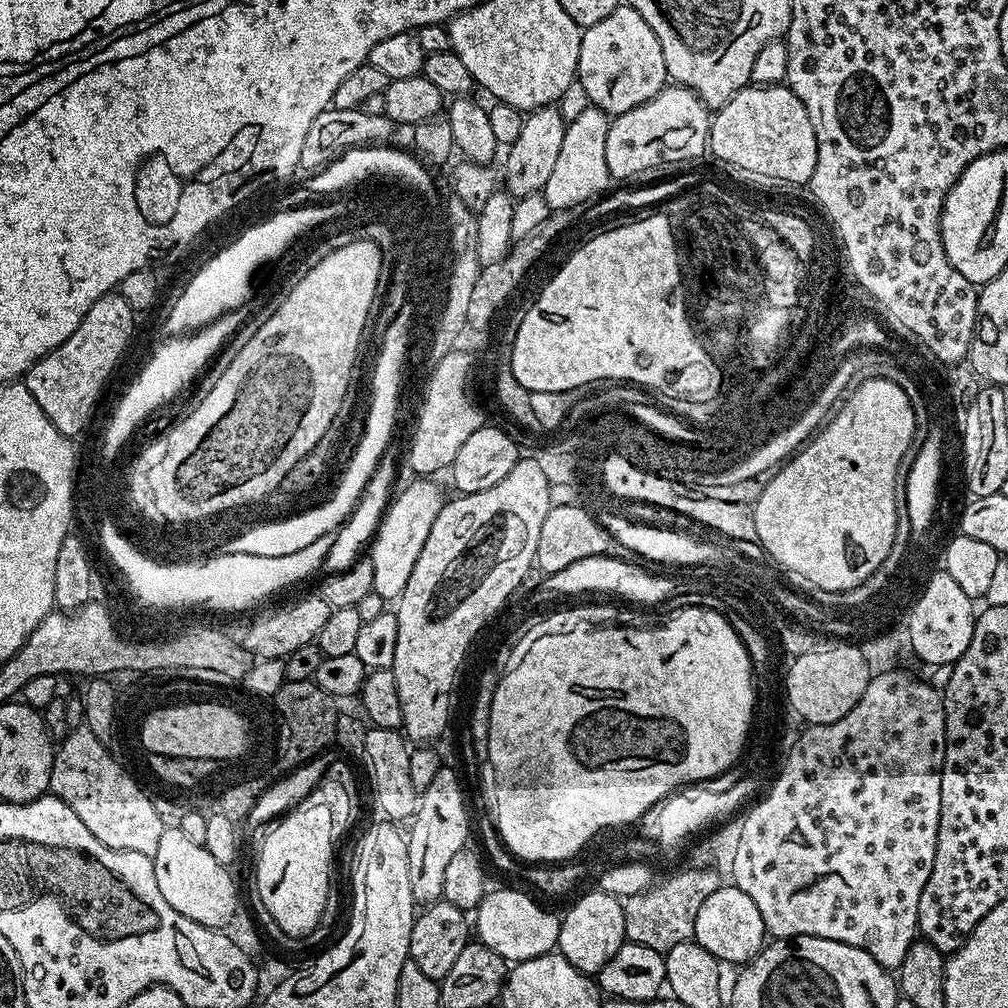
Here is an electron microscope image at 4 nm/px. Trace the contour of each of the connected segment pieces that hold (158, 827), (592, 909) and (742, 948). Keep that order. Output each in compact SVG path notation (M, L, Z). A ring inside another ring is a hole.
M75 727L61 741L61 748L57 749L53 757L51 770L51 782L49 784L49 793L65 801L68 806L80 818L87 830L102 842L104 846L110 846L111 849L126 850L127 852L145 854L153 858L158 852L159 839L162 838L166 822L162 819L163 815L155 810L151 795L147 795L141 786L114 760L110 754L107 743L99 740L94 732L88 727Z
M588 892L581 900L573 902L568 913L563 913L558 934L558 952L566 958L566 962L570 962L570 966L580 972L599 974L602 966L606 966L606 962L610 962L625 943L624 905L608 892Z
M722 886L702 902L694 922L694 940L725 965L743 966L759 954L766 943L762 914L754 906L754 898L735 886Z

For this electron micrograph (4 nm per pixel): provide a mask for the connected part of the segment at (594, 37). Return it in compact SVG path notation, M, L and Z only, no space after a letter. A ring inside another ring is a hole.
M621 6L613 10L602 22L594 22L594 26L583 29L580 38L580 57L576 67L578 88L584 91L584 96L593 108L601 108L609 117L615 118L650 102L666 86L668 71L662 58L662 46L658 38L654 38L654 30L646 26L646 18L638 14L638 10Z

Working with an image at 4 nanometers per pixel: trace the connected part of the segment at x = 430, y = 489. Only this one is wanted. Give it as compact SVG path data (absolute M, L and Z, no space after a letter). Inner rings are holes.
M416 478L413 484L406 485L401 490L400 497L387 505L388 513L385 514L380 529L375 529L374 539L371 541L372 553L370 553L374 566L372 590L385 602L395 601L402 594L410 578L410 570L414 570L414 562L418 562L418 554L422 554L426 534L430 534L430 526L434 526L434 518L438 518L438 514L444 509L446 495L444 496L443 490L434 481L435 479L432 478Z

